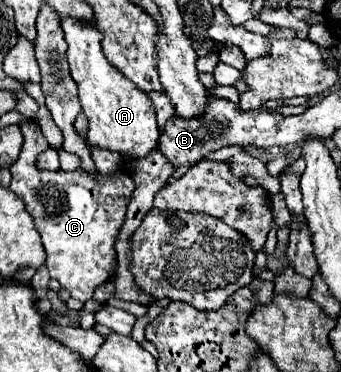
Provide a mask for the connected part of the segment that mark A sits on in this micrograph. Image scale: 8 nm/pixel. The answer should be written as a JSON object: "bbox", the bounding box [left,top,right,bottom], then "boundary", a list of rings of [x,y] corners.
{"bbox":[61,18,159,158],"boundary":[[[63,18],[61,20],[61,28],[65,32],[65,42],[69,44],[67,48],[67,60],[69,60],[69,70],[71,70],[71,78],[75,80],[77,88],[79,88],[79,100],[83,106],[85,116],[89,118],[89,130],[87,130],[87,142],[91,146],[99,146],[99,148],[107,148],[119,154],[131,154],[135,158],[143,158],[147,156],[159,140],[159,128],[157,128],[157,120],[155,120],[155,108],[151,98],[141,92],[139,88],[135,88],[127,78],[123,78],[123,74],[119,70],[115,70],[109,60],[103,56],[101,52],[101,32],[95,28],[95,22],[79,22],[75,18]]]}

